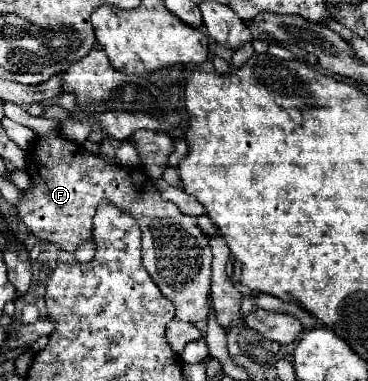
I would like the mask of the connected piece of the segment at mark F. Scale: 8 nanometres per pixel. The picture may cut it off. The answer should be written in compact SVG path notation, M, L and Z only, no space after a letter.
M51 135L37 137L27 151L27 173L31 175L33 187L25 191L25 199L17 203L17 213L39 239L65 251L77 251L83 243L93 241L93 215L101 201L109 201L137 219L143 235L143 265L163 295L173 301L177 319L191 323L207 319L207 297L211 293L209 241L197 227L197 219L181 213L175 203L163 201L143 171L105 163L101 155L87 153L63 135Z

